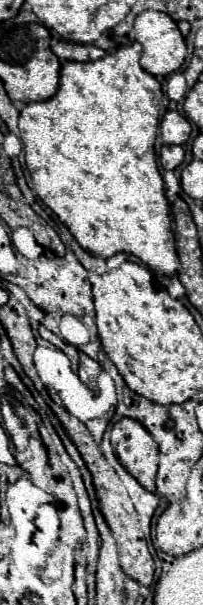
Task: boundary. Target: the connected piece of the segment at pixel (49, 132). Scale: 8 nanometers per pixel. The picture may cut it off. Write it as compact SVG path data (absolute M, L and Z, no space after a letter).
M133 41L132 46L122 45L110 53L106 53L102 59L98 61L88 61L88 63L80 63L80 61L66 61L62 65L60 71L60 87L56 91L54 97L50 97L48 101L42 103L28 103L22 113L20 113L20 137L24 143L24 151L26 151L26 161L28 161L28 169L30 169L31 186L35 194L44 201L58 217L60 221L70 229L70 233L74 235L74 239L90 253L100 255L100 257L112 257L120 251L128 251L136 257L140 257L152 271L154 271L154 283L156 287L160 287L158 283L158 275L172 275L180 269L180 259L176 255L175 240L171 240L172 235L172 219L170 217L169 207L164 194L164 179L160 175L160 171L154 165L154 131L159 122L159 113L157 104L162 97L163 81L159 81L154 75L146 73L140 65L142 57L142 46L137 41Z

